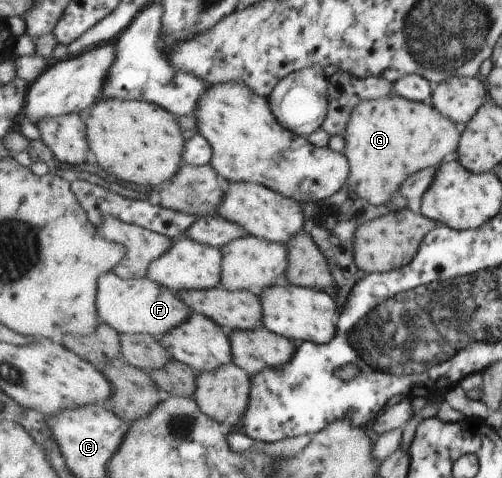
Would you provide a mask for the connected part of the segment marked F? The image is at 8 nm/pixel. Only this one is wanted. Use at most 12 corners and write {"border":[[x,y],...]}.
{"border":[[112,271],[99,318],[120,334],[164,335],[192,314],[177,292]]}

